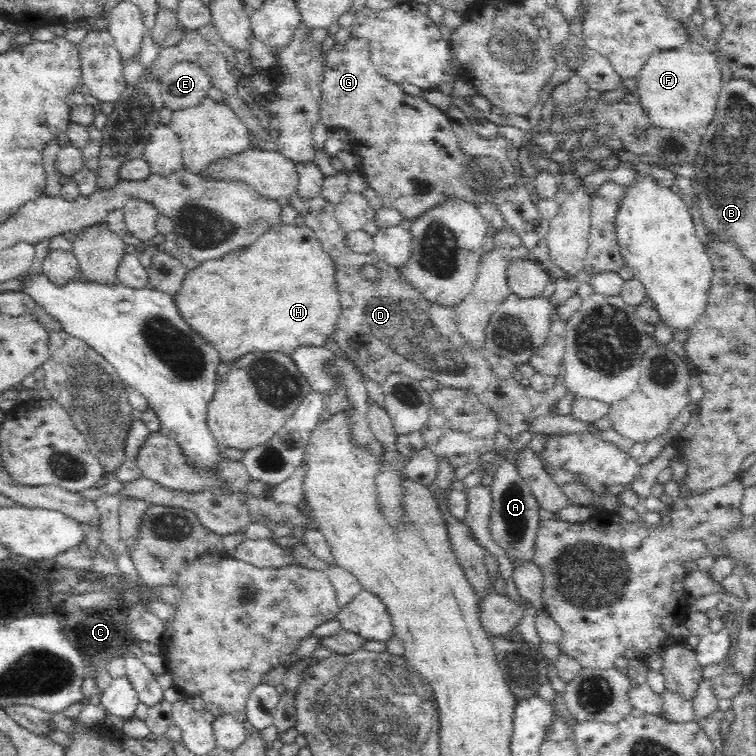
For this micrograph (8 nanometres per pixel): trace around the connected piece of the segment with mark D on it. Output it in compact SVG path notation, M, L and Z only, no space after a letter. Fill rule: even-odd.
M297 191L286 199L304 217L306 226L316 232L320 243L338 265L336 278L342 312L334 339L370 379L382 384L389 374L402 373L419 381L430 378L442 386L471 388L482 402L497 412L501 422L499 431L512 442L529 430L536 418L556 412L558 400L567 390L563 358L553 384L546 390L536 390L531 385L524 387L512 377L498 376L485 352L460 333L456 305L432 302L405 274L386 265L375 251L369 254L352 251L348 247L348 232L335 220L335 206L330 202L320 196L304 198ZM368 266L376 270L376 278L364 274Z

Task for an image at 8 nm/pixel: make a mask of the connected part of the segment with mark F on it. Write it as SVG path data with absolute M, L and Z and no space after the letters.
M695 40L652 54L637 77L640 105L651 118L651 125L684 132L694 132L700 126L706 128L716 114L723 86L720 66L718 55Z

